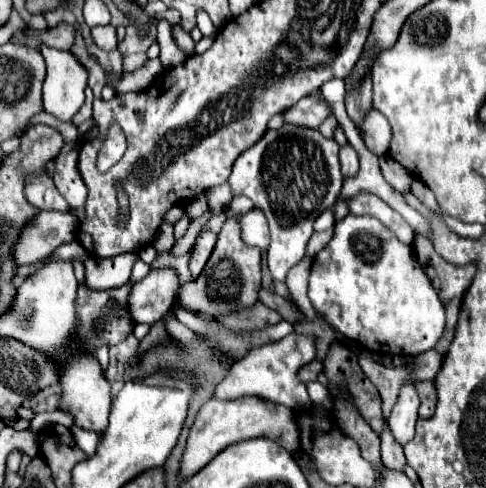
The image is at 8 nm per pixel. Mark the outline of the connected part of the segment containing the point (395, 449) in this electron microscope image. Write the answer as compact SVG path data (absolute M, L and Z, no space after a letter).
M387 427L381 433L381 457L383 457L385 467L389 467L393 471L403 471L405 465L407 465L403 447L393 441L393 437L391 437L391 433L389 433Z

